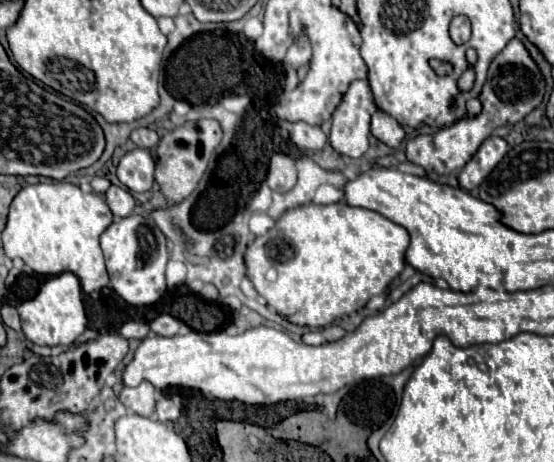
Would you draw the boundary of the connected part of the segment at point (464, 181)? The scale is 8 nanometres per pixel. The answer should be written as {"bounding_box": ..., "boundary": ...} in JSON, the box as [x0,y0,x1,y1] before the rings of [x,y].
{"bounding_box":[457,136,507,190],"boundary":[[[501,136],[485,138],[483,144],[479,146],[479,150],[475,152],[475,156],[459,172],[459,176],[457,176],[459,184],[465,190],[477,188],[489,176],[489,172],[501,162],[505,152],[507,152],[507,142]]]}

